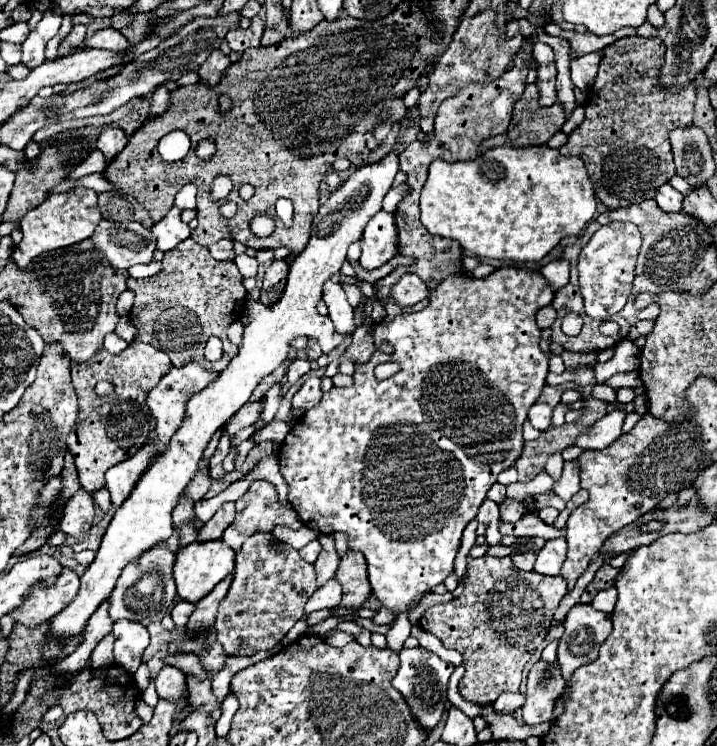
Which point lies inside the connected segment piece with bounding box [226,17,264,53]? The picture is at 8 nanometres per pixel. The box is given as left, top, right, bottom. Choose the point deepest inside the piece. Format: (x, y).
(241, 39)

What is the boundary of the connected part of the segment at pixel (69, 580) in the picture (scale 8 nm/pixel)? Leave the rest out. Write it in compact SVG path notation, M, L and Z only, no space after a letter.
M64 569L58 577L56 585L52 587L34 587L34 591L28 595L28 599L10 615L16 617L18 623L26 627L38 627L40 623L52 619L72 603L80 587L80 579L74 571Z

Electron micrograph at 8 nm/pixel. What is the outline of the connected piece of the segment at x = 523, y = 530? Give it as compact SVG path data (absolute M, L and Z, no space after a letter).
M526 513L520 521L516 523L506 523L500 521L500 533L503 536L514 537L542 537L542 539L556 539L562 537L564 533L558 531L552 525L546 525L544 521L540 521L538 513Z

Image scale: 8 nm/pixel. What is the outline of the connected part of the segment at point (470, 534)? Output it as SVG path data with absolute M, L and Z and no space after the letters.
M472 519L472 521L466 525L464 537L462 537L462 547L460 547L462 553L468 553L470 547L476 543L476 527L478 527L478 521L476 521L476 519Z

